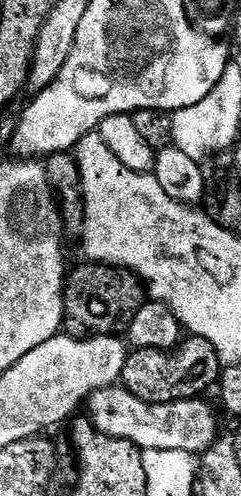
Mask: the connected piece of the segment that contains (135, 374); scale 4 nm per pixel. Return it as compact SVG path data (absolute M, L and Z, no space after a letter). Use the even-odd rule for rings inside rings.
M186 336L186 341L178 344L173 348L150 347L148 349L133 349L129 358L125 360L125 366L121 372L120 384L125 387L131 395L135 395L137 399L141 399L147 404L163 404L175 403L177 400L191 400L200 398L205 395L209 388L216 386L221 379L221 370L223 368L219 355L215 351L215 347L211 347L211 343L207 343L207 339ZM163 355L177 355L171 361ZM149 367L153 379L149 381ZM157 367L171 367L171 371L167 371L165 379L155 379L157 375Z

